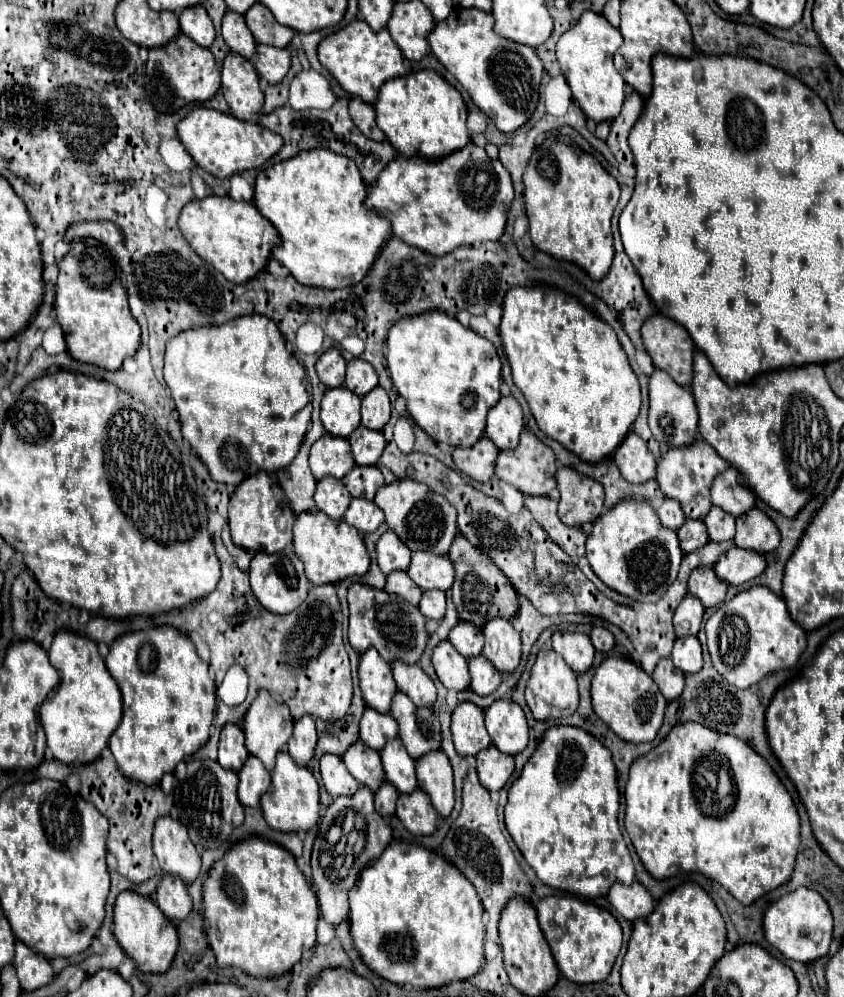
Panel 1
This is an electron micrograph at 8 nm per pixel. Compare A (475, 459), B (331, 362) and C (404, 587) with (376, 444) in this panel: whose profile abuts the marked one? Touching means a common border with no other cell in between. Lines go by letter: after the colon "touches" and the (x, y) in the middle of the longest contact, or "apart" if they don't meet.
A: apart
B: apart
C: apart

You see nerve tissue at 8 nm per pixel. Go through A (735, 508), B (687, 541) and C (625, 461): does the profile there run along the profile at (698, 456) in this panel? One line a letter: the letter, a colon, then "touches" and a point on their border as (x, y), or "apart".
A: touches (713, 481)
B: touches (695, 518)
C: touches (655, 468)

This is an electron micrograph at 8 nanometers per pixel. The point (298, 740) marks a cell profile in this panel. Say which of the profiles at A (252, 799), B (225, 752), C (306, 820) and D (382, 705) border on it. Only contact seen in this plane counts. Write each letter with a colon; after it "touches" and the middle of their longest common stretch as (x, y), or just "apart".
A: apart
B: apart
C: touches (294, 760)
D: apart

